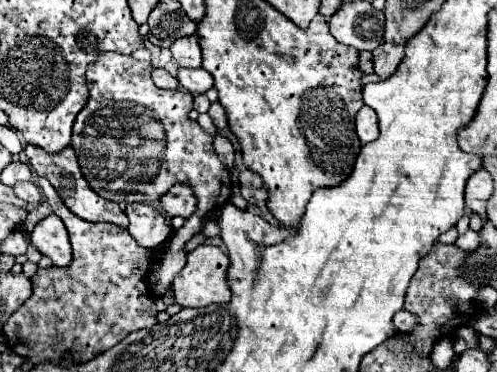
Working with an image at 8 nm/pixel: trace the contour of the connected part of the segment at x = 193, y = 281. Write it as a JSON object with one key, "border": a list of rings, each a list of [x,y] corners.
{"border":[[[199,245],[197,249],[187,253],[187,265],[173,279],[175,303],[181,307],[205,307],[209,303],[227,303],[231,299],[231,291],[225,281],[225,273],[229,267],[229,257],[215,245]]]}

